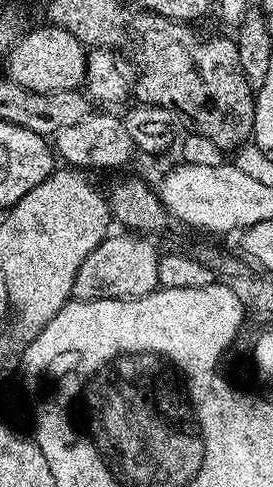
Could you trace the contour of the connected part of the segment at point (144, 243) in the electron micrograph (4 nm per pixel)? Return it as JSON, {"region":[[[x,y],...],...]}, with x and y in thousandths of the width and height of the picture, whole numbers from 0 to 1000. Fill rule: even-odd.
{"region":[[[399,480],[352,511],[333,517],[286,546],[286,563],[264,581],[264,608],[282,616],[498,616],[575,598],[590,589],[582,579],[582,538],[590,520],[553,501],[557,493],[505,480],[454,480],[421,485]]]}

